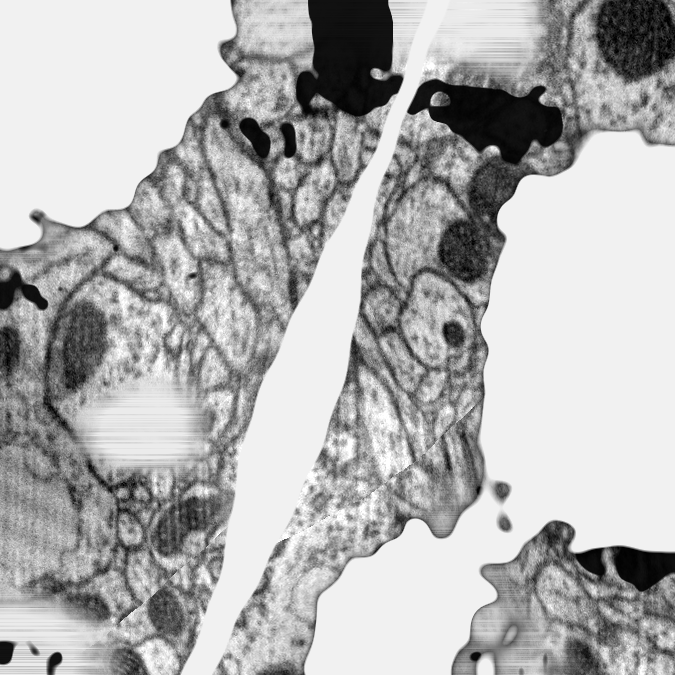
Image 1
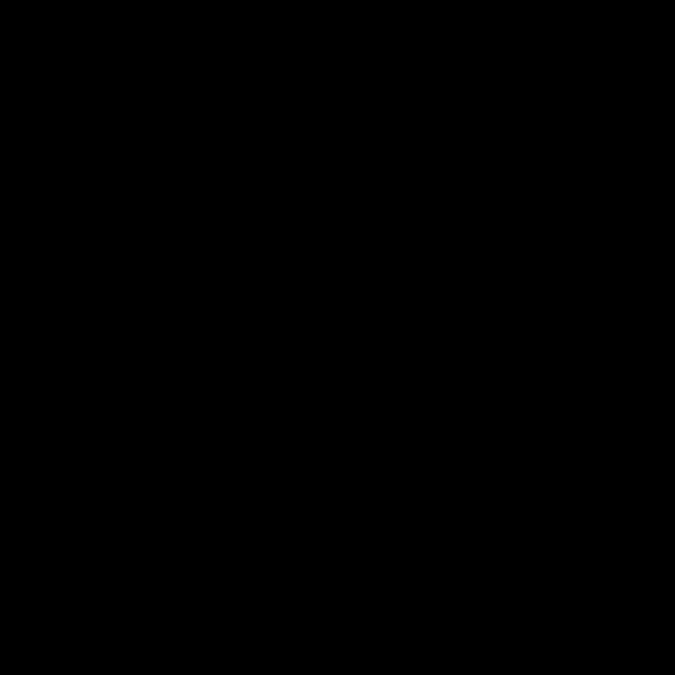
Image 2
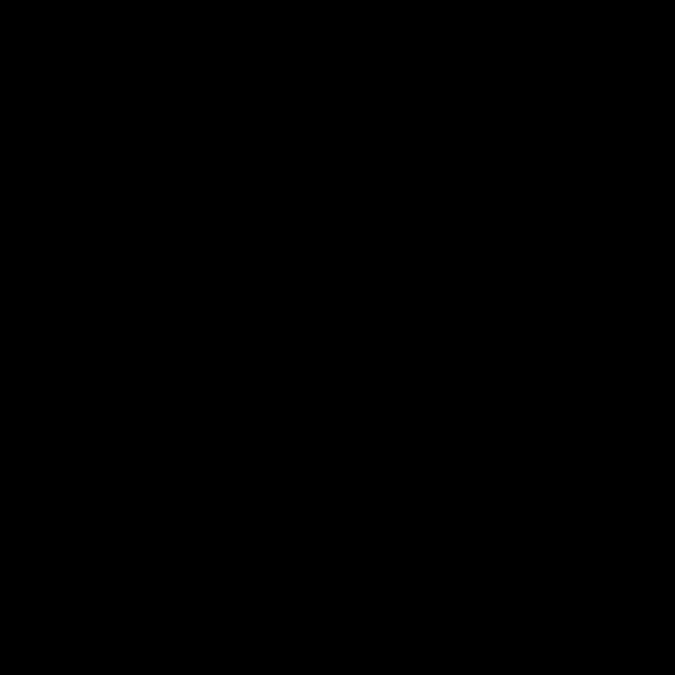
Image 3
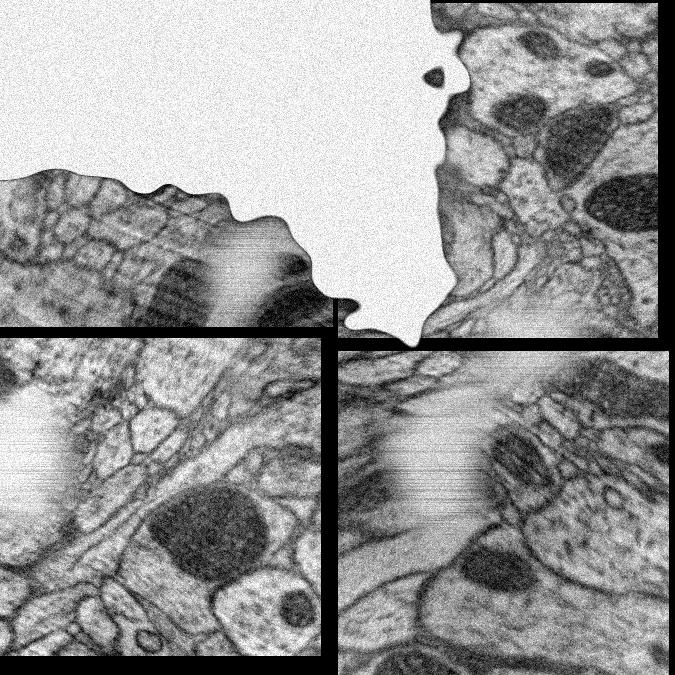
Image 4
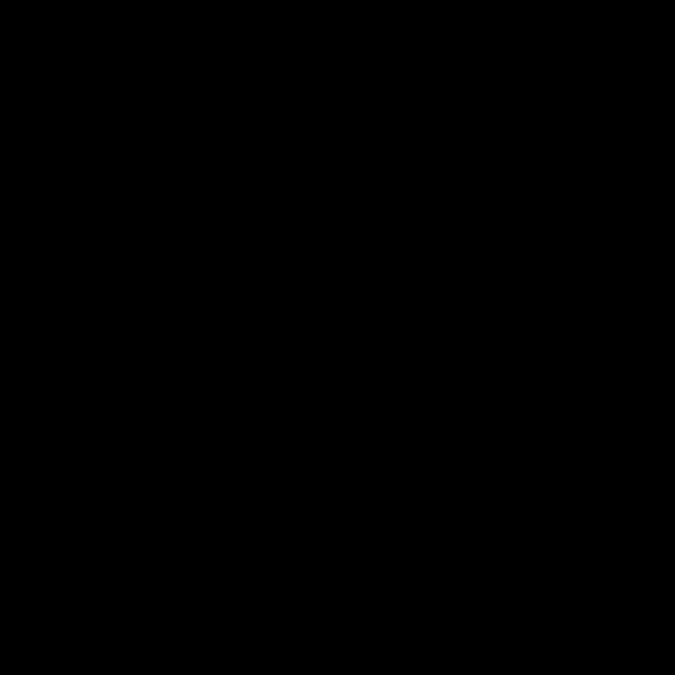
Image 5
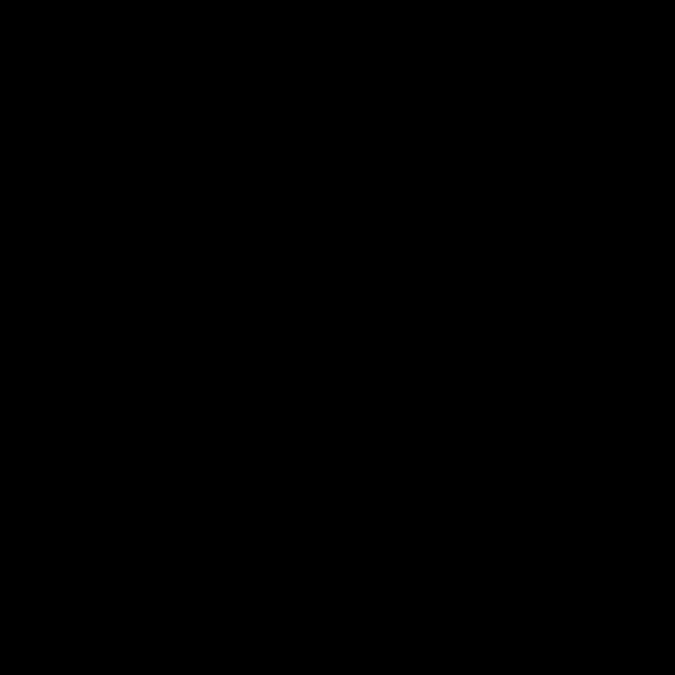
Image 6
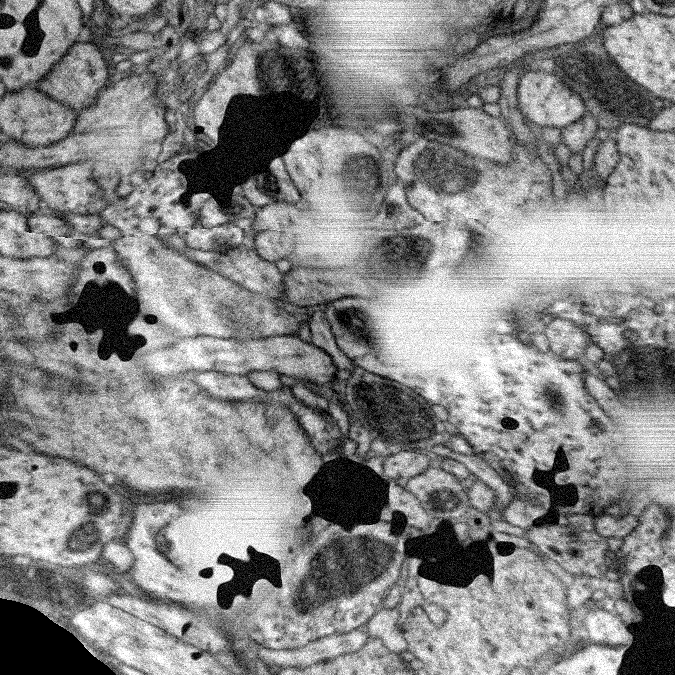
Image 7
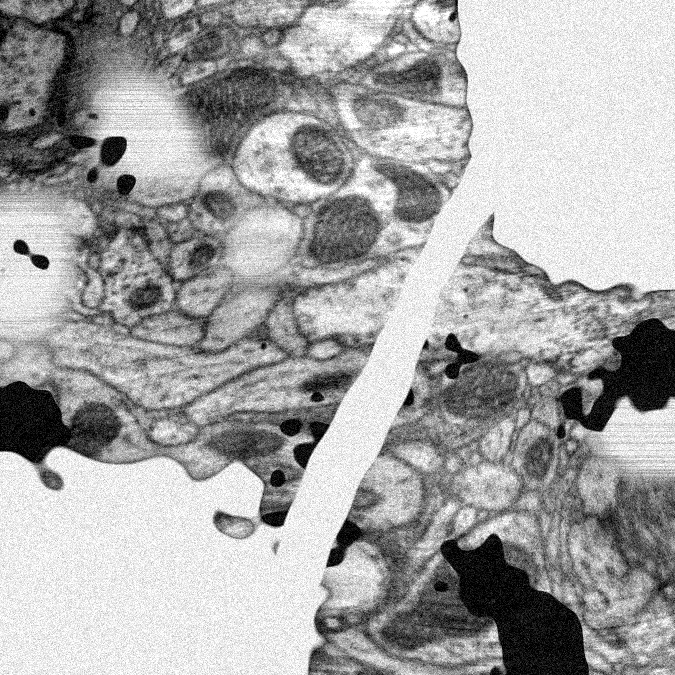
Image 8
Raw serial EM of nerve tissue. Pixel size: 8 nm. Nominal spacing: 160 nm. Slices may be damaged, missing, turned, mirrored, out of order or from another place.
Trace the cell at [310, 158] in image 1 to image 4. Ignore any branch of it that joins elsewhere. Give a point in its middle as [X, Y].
[374, 372]

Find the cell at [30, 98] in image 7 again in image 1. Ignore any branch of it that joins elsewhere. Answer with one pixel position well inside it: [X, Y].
[258, 93]

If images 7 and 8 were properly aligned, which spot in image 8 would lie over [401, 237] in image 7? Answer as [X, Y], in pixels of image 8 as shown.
[341, 199]

